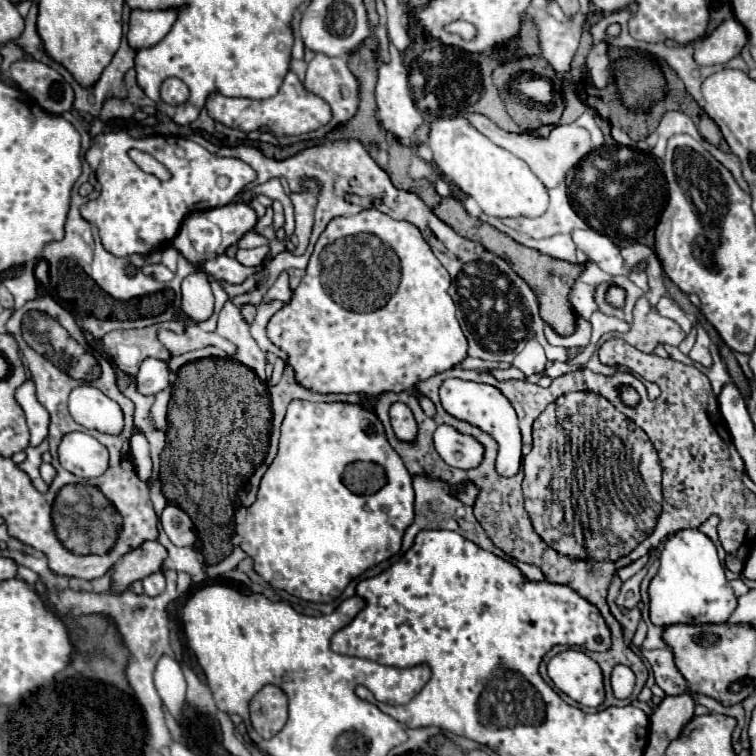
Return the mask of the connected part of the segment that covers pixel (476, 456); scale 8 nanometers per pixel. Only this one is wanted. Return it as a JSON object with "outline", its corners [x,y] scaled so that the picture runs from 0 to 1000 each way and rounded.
{"outline":[[[581,562],[575,570],[575,594],[581,604],[604,620],[628,620],[639,610],[642,591],[623,575],[607,573],[597,562]]]}

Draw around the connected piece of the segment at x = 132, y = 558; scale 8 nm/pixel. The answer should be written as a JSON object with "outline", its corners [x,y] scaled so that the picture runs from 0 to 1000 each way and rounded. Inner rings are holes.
{"outline":[[[194,716],[184,726],[168,731],[147,753],[147,784],[163,784],[173,771],[208,758],[216,747],[216,724],[210,716]]]}

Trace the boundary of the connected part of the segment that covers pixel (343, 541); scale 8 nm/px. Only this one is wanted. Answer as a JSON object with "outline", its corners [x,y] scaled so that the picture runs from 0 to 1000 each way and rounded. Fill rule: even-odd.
{"outline":[[[385,530],[382,538],[380,538],[380,549],[374,554],[374,562],[372,562],[372,581],[369,581],[369,597],[366,597],[366,604],[361,607],[361,612],[356,615],[353,626],[348,628],[345,639],[343,639],[343,647],[340,647],[340,660],[337,665],[327,673],[327,684],[324,684],[324,692],[321,697],[316,700],[316,708],[308,706],[307,718],[311,722],[319,724],[332,739],[335,739],[335,753],[343,758],[343,763],[348,769],[353,769],[356,774],[361,774],[364,779],[374,779],[396,792],[403,792],[403,795],[411,795],[411,798],[438,798],[443,795],[454,779],[470,766],[475,763],[478,758],[483,758],[485,753],[496,750],[499,745],[504,742],[512,742],[515,737],[520,737],[522,731],[528,731],[530,726],[530,716],[533,716],[533,708],[536,708],[536,700],[546,692],[548,688],[548,648],[545,644],[546,631],[538,626],[530,604],[522,599],[522,594],[517,594],[517,589],[512,586],[509,581],[509,570],[507,570],[507,562],[504,557],[499,557],[499,552],[475,538],[475,536],[456,536],[456,533],[411,533],[411,530]],[[467,610],[493,610],[493,612],[501,612],[509,626],[512,626],[512,642],[496,652],[496,655],[467,655],[454,639],[451,639],[451,626],[454,620],[467,612]]]}

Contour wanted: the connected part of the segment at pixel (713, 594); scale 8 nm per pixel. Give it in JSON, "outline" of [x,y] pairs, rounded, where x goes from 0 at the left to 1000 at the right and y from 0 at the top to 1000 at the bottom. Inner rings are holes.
{"outline":[[[903,700],[877,721],[872,755],[858,771],[858,819],[864,827],[959,824],[972,808],[975,790],[951,745],[948,726],[925,700]]]}

